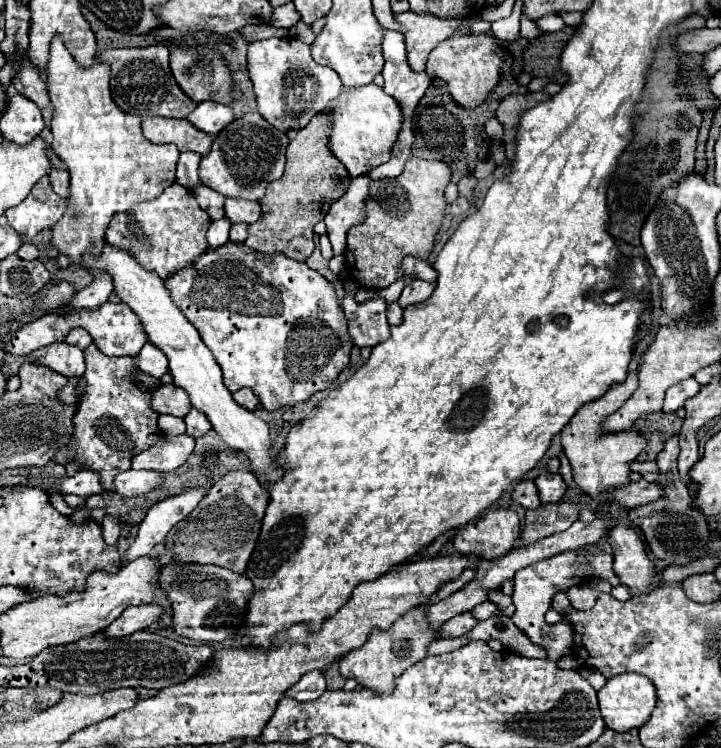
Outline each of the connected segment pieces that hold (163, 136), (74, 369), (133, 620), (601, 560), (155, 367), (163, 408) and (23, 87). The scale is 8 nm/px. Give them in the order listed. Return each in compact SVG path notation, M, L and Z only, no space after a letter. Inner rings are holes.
M143 118L143 134L155 144L175 144L179 152L197 152L201 156L207 156L213 144L209 134L197 130L187 120Z
M55 342L49 346L37 348L31 354L27 354L25 360L47 366L49 370L59 372L67 378L79 378L85 372L83 352L77 346L71 346L67 342Z
M155 604L129 606L129 610L125 610L125 614L121 614L121 618L117 618L117 622L109 624L103 630L103 634L107 638L123 638L123 636L133 634L137 630L145 630L149 624L159 620L161 612L163 612L161 606L155 606Z
M567 550L567 552L561 552L561 554L555 554L551 558L545 558L541 562L535 562L535 564L529 564L525 566L523 570L517 570L515 578L513 578L513 584L515 584L515 592L513 592L513 602L515 602L515 616L513 616L513 624L517 624L517 628L537 646L545 648L547 652L547 660L551 662L557 662L561 656L565 656L567 652L571 652L574 648L573 644L573 629L569 624L565 622L559 622L556 624L547 624L545 622L545 612L551 608L551 600L557 592L563 592L563 590L569 590L571 586L579 586L583 584L589 576L595 576L599 580L607 580L611 586L617 586L619 580L613 572L613 556L607 554L605 550L599 550L595 554L587 552L585 554L585 560L589 564L589 568L581 566L577 562L577 554L579 550Z
M147 342L137 356L137 368L153 378L161 378L167 372L167 358L157 350L157 346Z
M169 384L169 386L159 386L153 392L153 400L151 406L159 412L159 414L173 414L179 418L185 418L189 414L189 410L193 408L189 402L189 396L185 394L185 390Z
M25 56L21 60L21 70L17 74L17 78L13 78L13 88L17 90L17 94L29 98L31 102L35 102L43 114L45 120L45 128L51 126L51 116L53 116L53 106L49 100L49 92L45 86L45 80L41 78L39 70L29 62L29 58Z

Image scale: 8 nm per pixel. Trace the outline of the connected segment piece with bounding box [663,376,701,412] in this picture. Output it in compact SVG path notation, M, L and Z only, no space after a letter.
M691 376L683 382L677 382L673 384L667 394L665 394L665 404L663 404L663 412L675 412L677 408L681 408L689 398L693 398L697 392L699 392L699 384L697 380Z

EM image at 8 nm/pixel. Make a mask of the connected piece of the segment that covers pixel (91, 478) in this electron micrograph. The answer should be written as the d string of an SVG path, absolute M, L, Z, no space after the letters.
M81 468L73 478L63 478L61 494L75 494L75 496L93 496L93 494L103 494L103 486L99 480L99 474L89 470L89 468Z

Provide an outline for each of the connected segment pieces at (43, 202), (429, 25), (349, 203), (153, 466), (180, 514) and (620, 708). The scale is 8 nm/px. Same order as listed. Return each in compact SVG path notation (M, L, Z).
M43 176L31 190L31 194L21 202L21 206L15 206L13 210L7 210L7 222L9 226L13 226L13 230L17 230L19 234L25 234L25 236L35 236L39 234L41 230L45 228L51 228L63 214L65 214L65 200L61 196L57 196L49 184L49 176Z
M403 12L395 16L399 24L407 28L405 44L407 44L407 60L413 70L423 72L429 52L449 38L465 20L459 18L437 18L433 14L415 14Z
M369 176L353 178L345 196L339 198L337 202L333 202L329 214L325 216L327 236L331 240L335 256L345 252L349 228L353 228L365 220L365 202L369 196L369 186L371 186Z
M187 434L181 436L161 436L157 446L137 454L133 458L135 470L157 470L157 472L171 472L185 464L185 460L193 452L193 438Z
M189 490L189 494L181 494L177 498L167 498L163 502L157 502L147 514L145 520L139 526L139 534L131 548L127 550L127 560L135 560L139 556L147 556L153 546L161 544L169 530L181 522L205 496L207 490Z
M625 672L625 674L619 674L619 676L607 680L607 684L597 694L599 694L599 710L603 714L605 726L611 730L617 730L617 732L641 728L649 720L655 700L657 700L653 682L635 672Z

